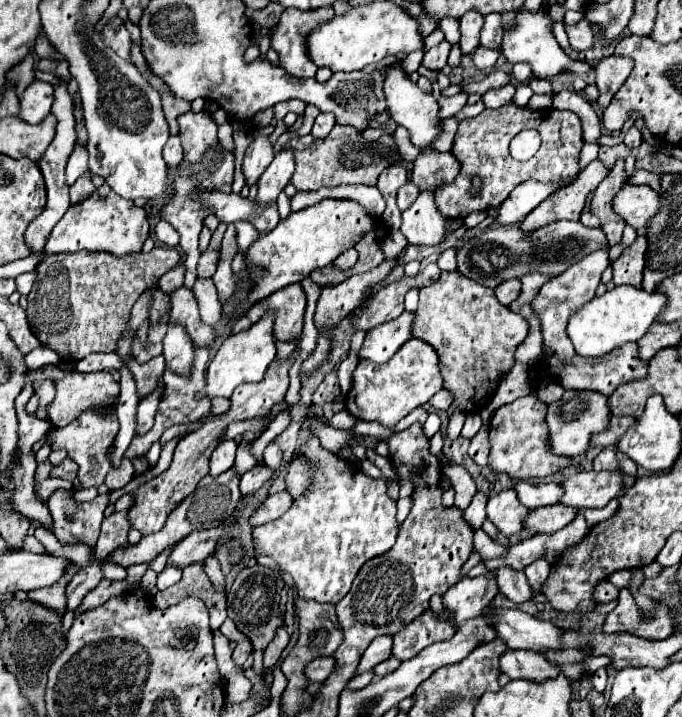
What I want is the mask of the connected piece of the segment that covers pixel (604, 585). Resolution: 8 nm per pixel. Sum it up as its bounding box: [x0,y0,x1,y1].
[594,579,618,603]

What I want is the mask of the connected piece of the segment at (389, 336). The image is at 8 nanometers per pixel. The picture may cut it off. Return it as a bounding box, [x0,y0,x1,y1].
[358,311,414,363]

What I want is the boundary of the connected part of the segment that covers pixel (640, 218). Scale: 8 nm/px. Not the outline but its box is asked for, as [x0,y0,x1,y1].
[614,183,658,229]

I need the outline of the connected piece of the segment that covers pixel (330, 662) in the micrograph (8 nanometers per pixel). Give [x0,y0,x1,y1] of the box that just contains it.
[306,657,334,683]

